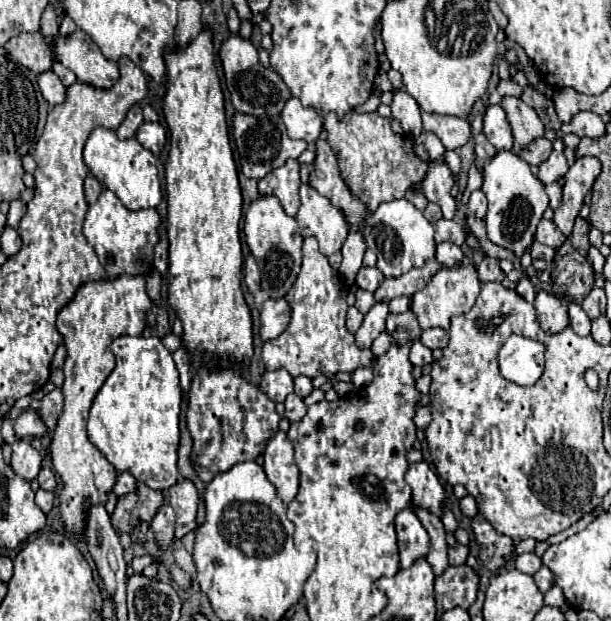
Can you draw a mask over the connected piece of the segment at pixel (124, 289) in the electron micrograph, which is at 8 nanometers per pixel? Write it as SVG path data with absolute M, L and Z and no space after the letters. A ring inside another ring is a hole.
M119 276L113 280L89 280L79 286L73 300L59 312L57 330L65 338L67 358L65 358L65 382L63 396L65 408L59 416L55 436L51 442L51 456L57 474L63 480L61 518L69 532L79 532L83 538L85 512L91 504L103 504L107 492L115 486L113 464L89 442L87 438L87 414L95 394L99 392L105 378L115 368L115 356L109 344L123 336L139 336L143 332L143 316L147 316L151 300L145 292L145 276Z

